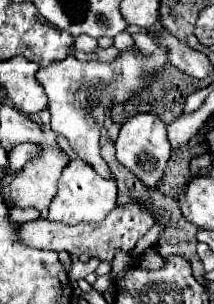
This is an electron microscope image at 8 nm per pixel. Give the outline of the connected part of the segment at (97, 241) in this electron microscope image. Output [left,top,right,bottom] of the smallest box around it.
[19,203,155,261]

